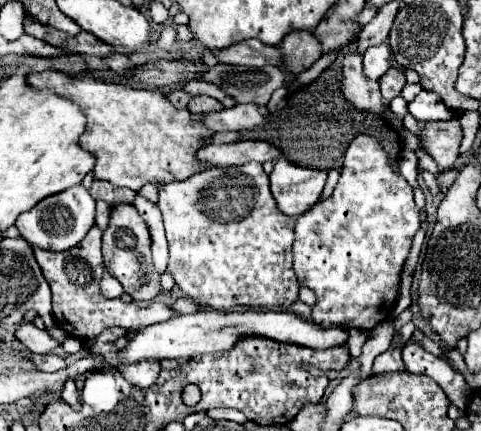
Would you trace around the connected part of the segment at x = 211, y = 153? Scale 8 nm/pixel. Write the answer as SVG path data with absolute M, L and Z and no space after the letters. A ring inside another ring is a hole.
M240 140L232 144L206 144L196 152L198 160L210 166L242 166L246 162L266 162L280 156L280 152L268 142Z

